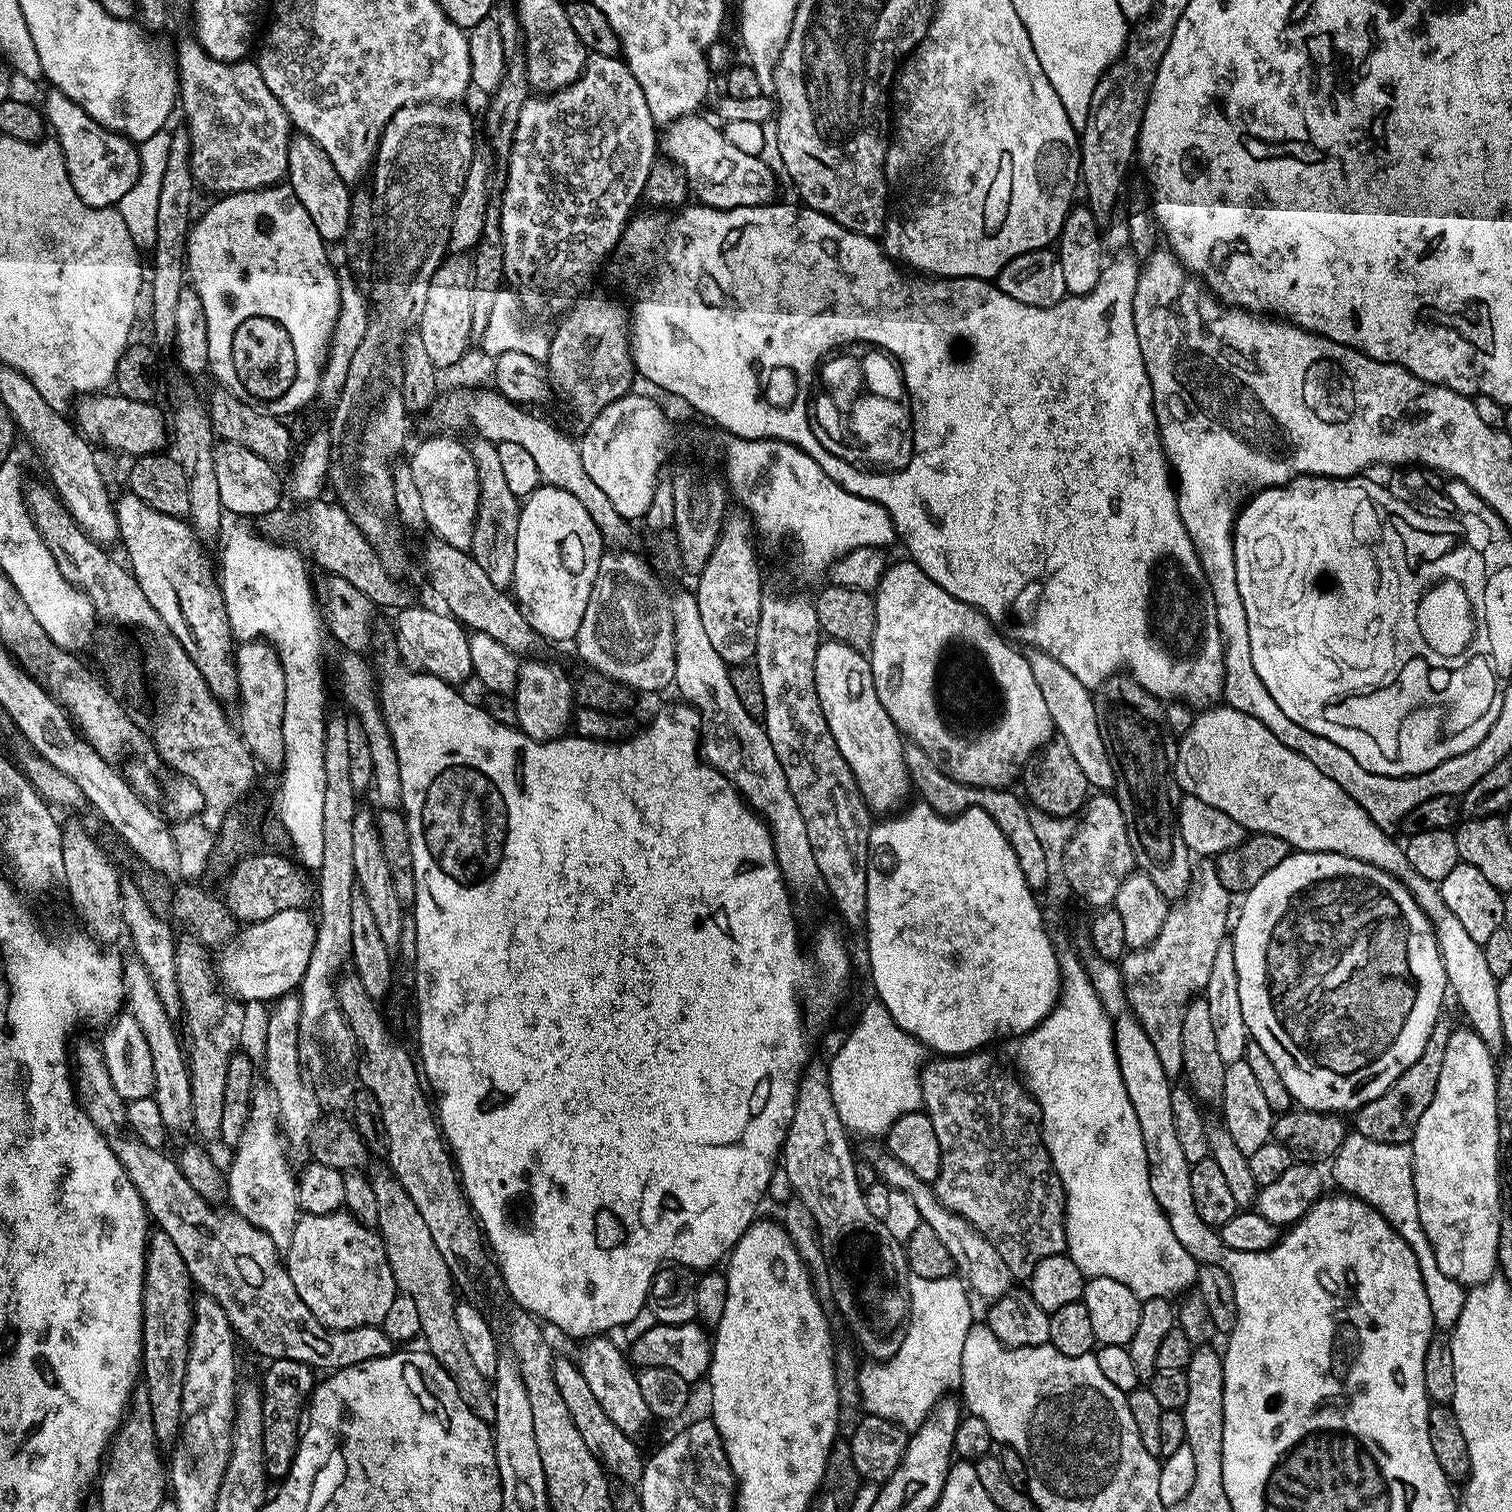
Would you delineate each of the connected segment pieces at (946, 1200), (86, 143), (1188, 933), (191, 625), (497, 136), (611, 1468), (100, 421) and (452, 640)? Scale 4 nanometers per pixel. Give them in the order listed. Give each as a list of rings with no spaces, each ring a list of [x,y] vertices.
[[[977,1050],[969,1052],[967,1056],[932,1058],[936,1060],[929,1059],[923,1065],[920,1074],[922,1098],[924,1099],[922,1108],[923,1111],[927,1112],[930,1122],[934,1122],[934,1134],[938,1134],[938,1146],[942,1146],[942,1170],[938,1174],[936,1181],[934,1181],[934,1191],[936,1197],[951,1212],[957,1212],[962,1218],[966,1218],[971,1222],[992,1243],[994,1250],[998,1250],[998,1254],[1002,1254],[1006,1266],[1010,1266],[1012,1277],[1017,1281],[1024,1282],[1031,1276],[1034,1266],[1038,1266],[1038,1262],[1042,1262],[1042,1258],[1061,1255],[1068,1247],[1066,1230],[1064,1229],[1064,1187],[1054,1170],[1052,1159],[1044,1145],[1038,1102],[1015,1075],[1012,1077],[1008,1072],[1000,1072],[999,1066],[986,1053],[987,1051]]]
[[[55,90],[42,103],[42,115],[47,127],[52,128],[54,139],[66,162],[66,170],[78,198],[87,208],[110,208],[120,203],[120,199],[139,177],[140,158],[138,148],[131,140],[102,127],[94,118],[86,114],[66,94]]]
[[[1208,858],[1201,859],[1192,869],[1188,889],[1169,907],[1158,938],[1145,948],[1125,951],[1118,964],[1130,1011],[1146,1030],[1150,1042],[1154,1042],[1154,1050],[1162,1058],[1162,1070],[1166,1070],[1169,1078],[1179,1077],[1184,1071],[1182,1014],[1193,995],[1207,989],[1218,946],[1229,935],[1228,900],[1230,894],[1218,882],[1215,863]]]
[[[125,491],[123,495],[124,497],[120,501],[116,500],[114,504],[120,531],[119,543],[124,544],[130,571],[136,577],[138,586],[142,586],[142,594],[146,594],[146,602],[150,602],[150,606],[158,610],[158,618],[162,618],[168,631],[174,638],[178,638],[186,654],[190,654],[194,666],[198,666],[202,678],[206,678],[206,686],[210,686],[217,700],[224,706],[235,705],[240,690],[234,659],[234,637],[224,609],[224,596],[220,593],[220,585],[214,577],[213,561],[211,564],[207,554],[204,553],[205,545],[187,519],[158,514],[158,510],[146,506],[146,502],[142,502],[130,491]]]
[[[497,5],[493,9],[492,19],[500,31],[505,70],[498,88],[487,97],[488,109],[484,112],[484,132],[488,135],[489,142],[492,143],[491,151],[497,157],[504,158],[512,148],[514,130],[518,126],[518,114],[522,114],[522,106],[528,100],[530,85],[525,66],[524,34],[515,9],[509,5],[508,7]]]
[[[557,1355],[552,1361],[552,1369],[558,1394],[562,1394],[562,1402],[566,1402],[566,1410],[570,1410],[574,1418],[574,1426],[578,1426],[578,1434],[582,1434],[582,1442],[586,1442],[588,1449],[596,1455],[596,1459],[613,1477],[620,1478],[624,1483],[621,1485],[639,1485],[644,1473],[645,1457],[640,1456],[639,1450],[636,1449],[637,1441],[633,1437],[622,1434],[622,1430],[618,1430],[618,1426],[614,1426],[610,1418],[606,1418],[602,1405],[594,1399],[594,1393],[590,1391],[586,1378],[582,1378],[579,1363],[575,1359],[567,1360],[566,1357]]]
[[[89,394],[79,397],[74,404],[74,423],[77,432],[93,445],[125,452],[128,458],[139,458],[159,453],[169,443],[170,428],[166,416],[155,408],[155,403],[134,402],[119,394]]]
[[[409,606],[395,613],[394,639],[400,655],[413,669],[437,676],[447,684],[460,686],[464,679],[473,675],[470,660],[469,633],[463,624],[451,614],[435,612],[432,608]]]

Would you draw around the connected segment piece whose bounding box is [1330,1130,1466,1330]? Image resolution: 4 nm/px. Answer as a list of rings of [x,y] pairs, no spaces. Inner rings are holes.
[[[1352,1130],[1345,1135],[1342,1146],[1330,1161],[1330,1167],[1341,1193],[1354,1196],[1378,1210],[1378,1214],[1382,1214],[1382,1218],[1386,1218],[1392,1229],[1408,1243],[1410,1250],[1414,1250],[1414,1258],[1418,1258],[1422,1282],[1426,1286],[1426,1298],[1430,1298],[1432,1323],[1437,1329],[1450,1330],[1458,1322],[1458,1314],[1462,1314],[1466,1288],[1438,1270],[1438,1258],[1434,1258],[1430,1238],[1426,1238],[1426,1230],[1422,1230],[1414,1194],[1411,1144],[1370,1142],[1370,1138],[1362,1138],[1362,1134]]]

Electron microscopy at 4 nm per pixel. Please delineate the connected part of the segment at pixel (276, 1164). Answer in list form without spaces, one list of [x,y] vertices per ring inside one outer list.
[[[257,1091],[253,1095],[248,1125],[239,1144],[235,1145],[232,1165],[226,1168],[227,1203],[231,1211],[246,1218],[246,1222],[270,1234],[270,1242],[274,1242],[276,1248],[286,1250],[290,1246],[290,1238],[294,1238],[296,1221],[302,1215],[298,1176],[297,1173],[292,1173],[292,1168],[288,1165],[289,1153],[278,1131],[274,1097],[271,1091],[263,1091]]]

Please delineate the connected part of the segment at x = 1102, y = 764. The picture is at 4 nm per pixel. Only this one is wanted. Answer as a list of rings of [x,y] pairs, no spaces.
[[[1035,650],[1027,653],[1030,671],[1034,674],[1034,682],[1038,682],[1038,691],[1046,702],[1046,710],[1050,710],[1050,718],[1055,735],[1070,746],[1070,754],[1078,762],[1082,774],[1086,774],[1086,782],[1096,790],[1115,789],[1116,779],[1110,766],[1110,758],[1106,754],[1106,746],[1102,746],[1102,734],[1098,730],[1098,718],[1094,710],[1094,696],[1089,688],[1082,686],[1058,658],[1050,658],[1050,654]]]

